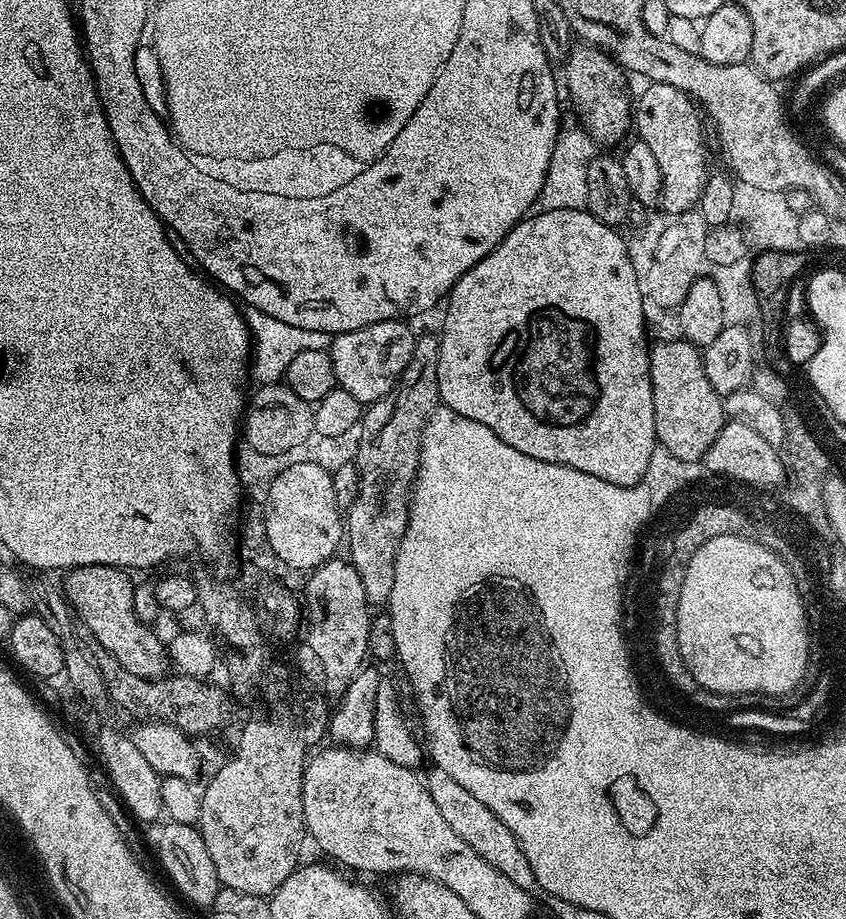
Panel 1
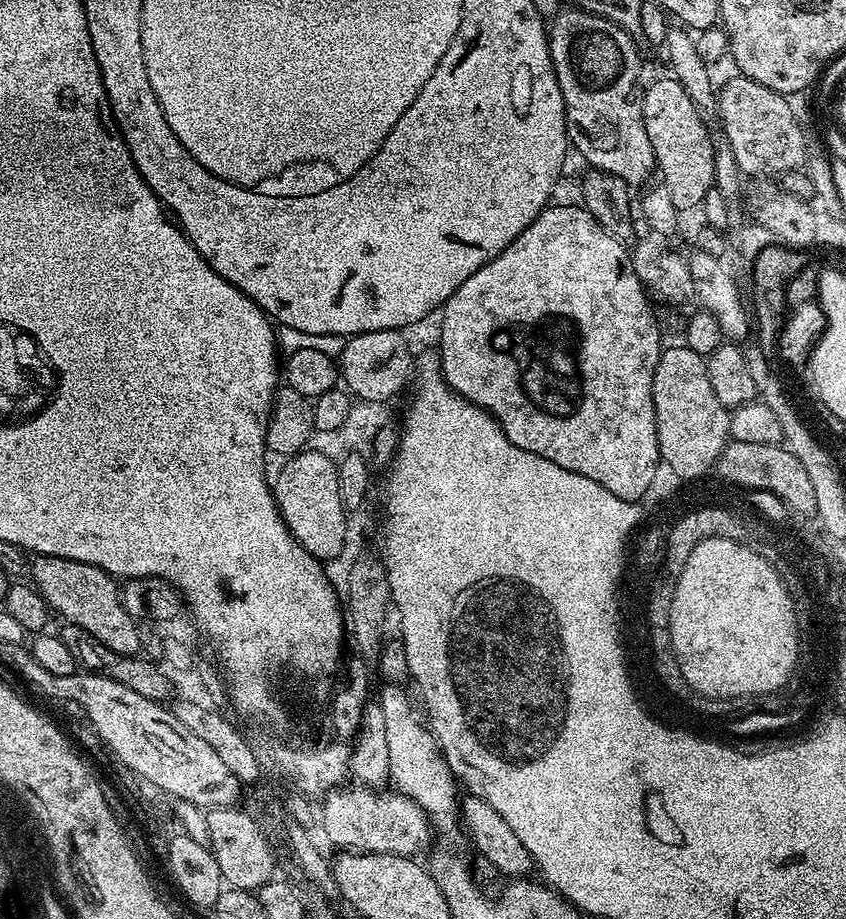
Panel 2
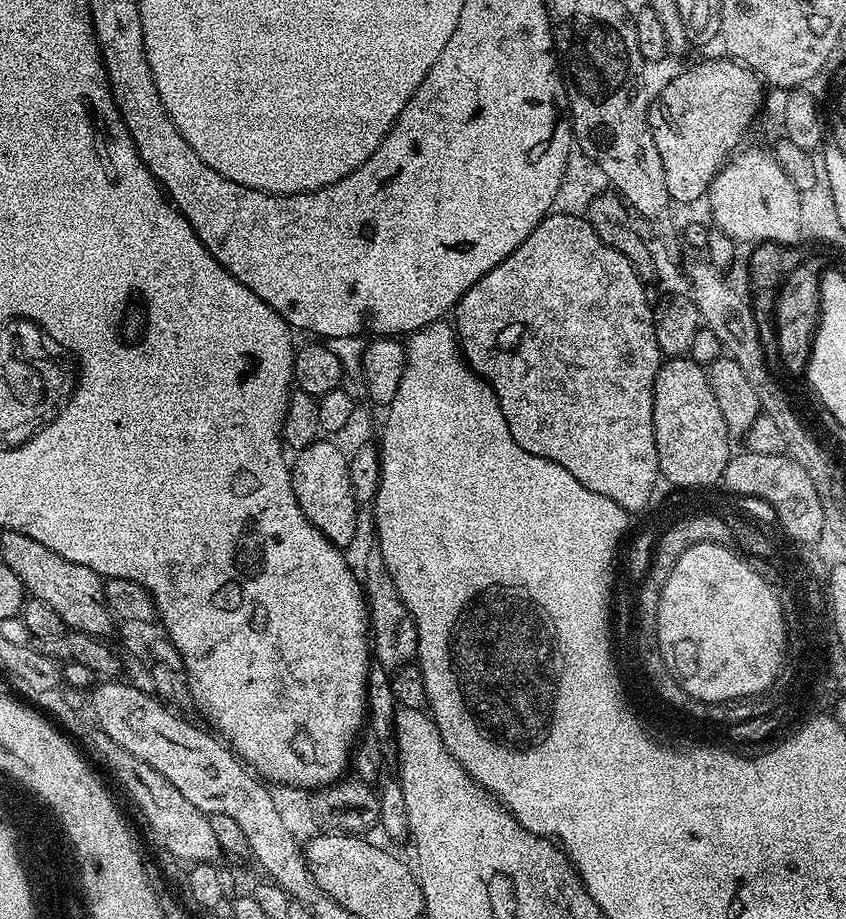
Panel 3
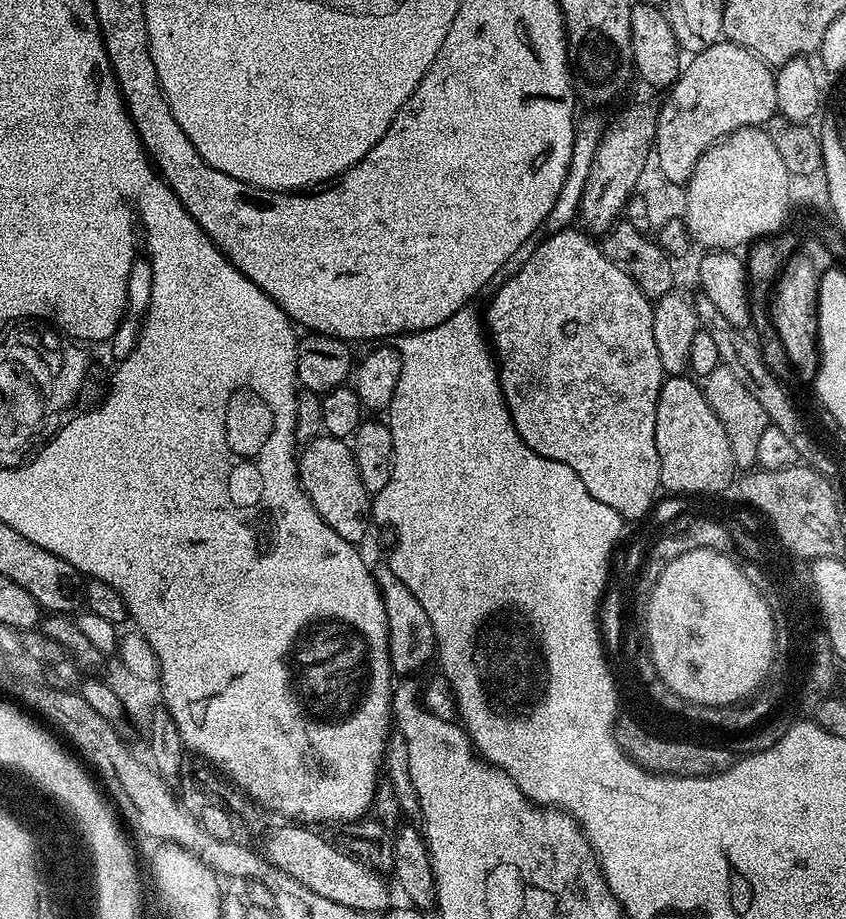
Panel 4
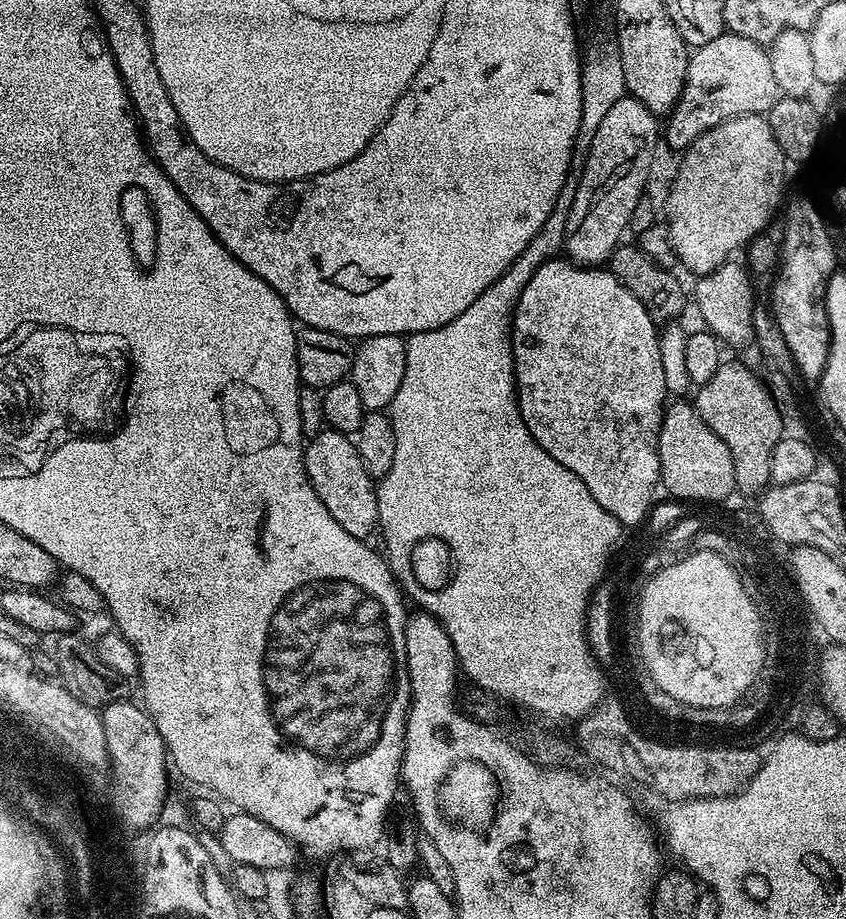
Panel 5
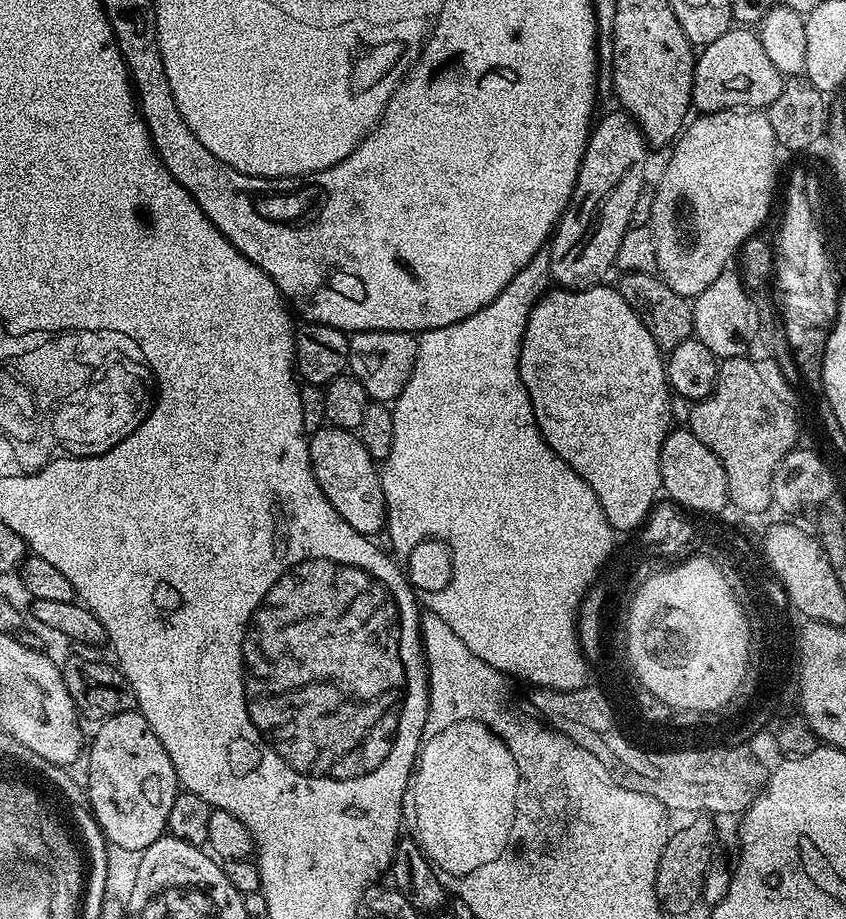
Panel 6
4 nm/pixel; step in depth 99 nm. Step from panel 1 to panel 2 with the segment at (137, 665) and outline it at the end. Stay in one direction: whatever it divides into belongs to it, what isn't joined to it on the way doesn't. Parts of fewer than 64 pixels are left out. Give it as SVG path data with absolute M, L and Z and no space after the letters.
M36 554L31 557L30 563L31 583L40 593L40 597L48 603L49 609L55 615L57 612L61 616L56 615L61 621L67 622L71 627L81 628L90 634L94 634L94 638L98 638L98 642L102 642L102 646L106 646L123 656L135 656L141 651L142 640L132 631L132 624L129 624L128 616L124 614L124 609L120 608L116 596L116 587L114 587L114 582L107 572L103 572L98 566L90 566L86 562L78 562L70 558L58 558L57 556Z

